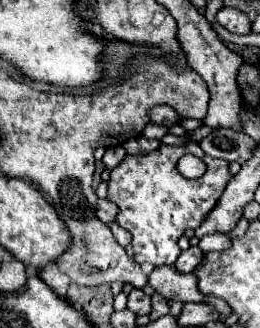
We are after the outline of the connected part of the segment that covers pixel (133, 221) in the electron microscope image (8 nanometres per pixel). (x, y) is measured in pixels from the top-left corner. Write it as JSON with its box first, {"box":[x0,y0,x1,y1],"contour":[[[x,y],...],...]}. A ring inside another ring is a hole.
{"box":[107,141,233,267],"contour":[[[193,141],[183,145],[159,145],[159,149],[145,155],[127,155],[111,171],[107,199],[119,205],[117,223],[133,235],[133,259],[137,263],[149,261],[155,267],[173,265],[181,253],[177,239],[185,229],[195,229],[207,219],[207,215],[219,203],[231,177],[233,175],[229,173],[227,161],[207,157],[199,143]],[[187,153],[199,157],[207,165],[205,175],[199,179],[185,179],[177,171],[177,161]]]}

